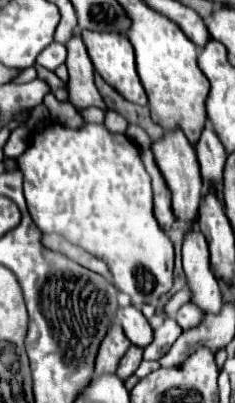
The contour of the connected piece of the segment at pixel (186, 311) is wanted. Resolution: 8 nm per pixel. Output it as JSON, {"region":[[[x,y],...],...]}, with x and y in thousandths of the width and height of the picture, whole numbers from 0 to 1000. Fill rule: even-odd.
{"region":[[[796,752],[762,767],[753,777],[753,801],[779,811],[779,816],[813,816],[821,806],[847,806],[855,801],[855,787],[864,787],[864,772],[821,757],[821,752]]]}

